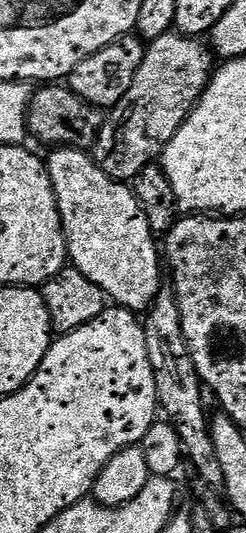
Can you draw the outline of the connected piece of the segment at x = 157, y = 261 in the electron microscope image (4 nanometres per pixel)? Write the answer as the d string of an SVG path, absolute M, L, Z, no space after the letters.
M56 147L51 150L52 153L46 157L48 166L48 174L52 180L52 186L56 192L56 202L58 203L58 211L60 212L60 222L64 225L64 238L68 240L68 255L71 264L78 271L82 271L82 275L86 275L86 279L90 279L90 283L94 283L98 287L102 287L105 298L112 297L117 306L130 309L133 311L147 311L152 306L154 298L162 292L160 285L160 269L162 273L162 253L158 248L157 238L153 237L150 231L150 223L146 223L146 215L142 215L142 207L138 203L138 199L132 193L131 188L125 182L113 181L110 175L106 175L106 171L102 171L102 167L96 165L96 160L90 156L85 150L75 147Z

